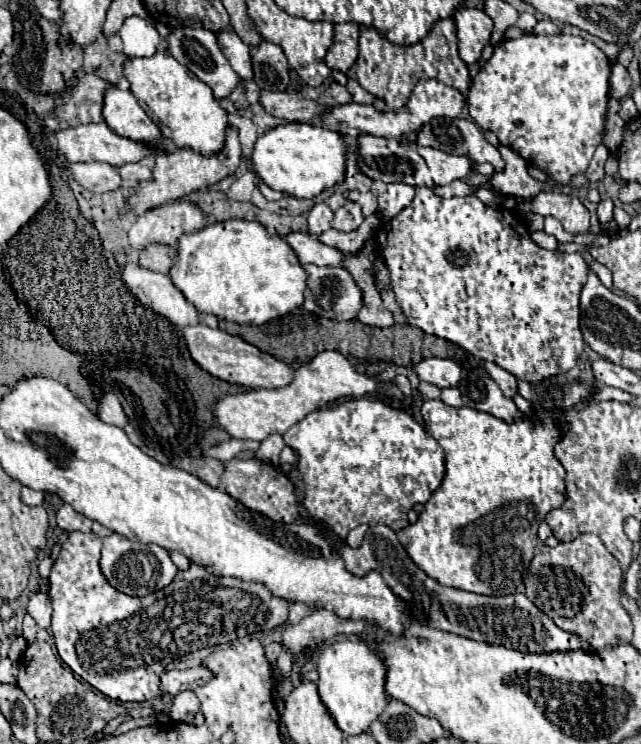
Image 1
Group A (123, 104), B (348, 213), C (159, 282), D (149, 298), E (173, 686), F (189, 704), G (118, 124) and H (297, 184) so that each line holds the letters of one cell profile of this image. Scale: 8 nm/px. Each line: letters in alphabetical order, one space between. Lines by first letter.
A G
B
C D
E
F
H

